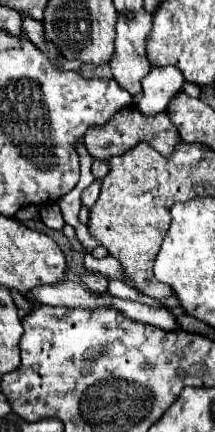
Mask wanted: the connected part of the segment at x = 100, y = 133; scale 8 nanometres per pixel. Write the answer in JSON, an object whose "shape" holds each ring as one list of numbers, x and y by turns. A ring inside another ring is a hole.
{"shape":[[128,107,128,109,120,111,118,115,114,115,114,119,108,125,92,129,92,157,108,161,110,157,116,157,122,151,128,151,132,145,136,145,140,141,148,141,162,155,170,155,170,151,174,151,174,145,180,141,180,135,166,113,160,113,154,119,146,119,144,115,140,115,140,111,136,111,134,107]]}

